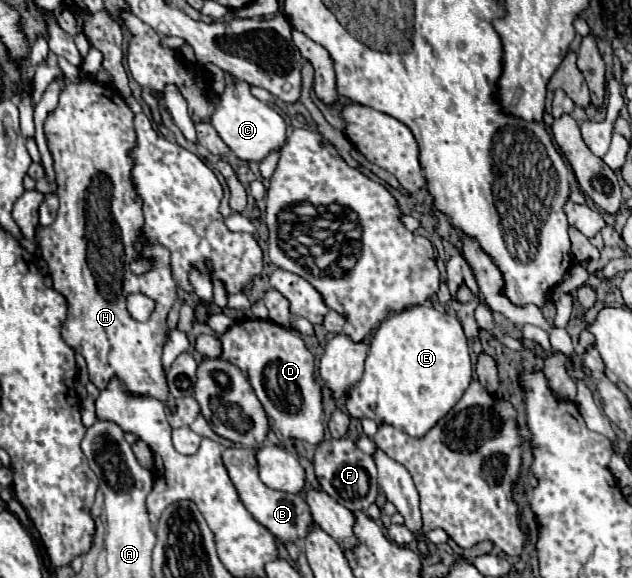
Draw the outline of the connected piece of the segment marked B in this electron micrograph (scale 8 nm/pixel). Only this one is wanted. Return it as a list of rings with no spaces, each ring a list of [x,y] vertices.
[[[226,448],[222,452],[222,460],[228,468],[228,474],[240,494],[242,504],[246,506],[246,510],[254,516],[254,520],[258,524],[262,524],[278,542],[296,542],[302,536],[306,536],[306,532],[310,532],[310,524],[312,524],[312,516],[310,516],[310,508],[304,500],[304,496],[300,494],[288,494],[288,492],[278,492],[268,488],[260,476],[258,476],[258,464],[256,464],[256,452],[248,450],[248,448]]]

